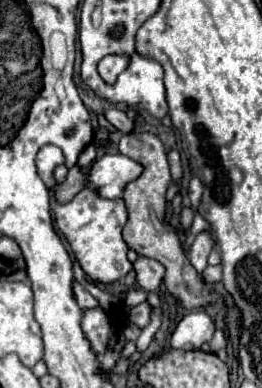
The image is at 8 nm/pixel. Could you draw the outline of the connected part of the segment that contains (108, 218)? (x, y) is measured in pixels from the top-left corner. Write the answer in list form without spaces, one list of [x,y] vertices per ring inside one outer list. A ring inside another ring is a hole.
[[[87,188],[67,204],[57,202],[51,196],[51,208],[55,212],[55,224],[59,232],[65,236],[75,258],[81,262],[91,280],[111,284],[125,278],[133,270],[133,264],[127,258],[129,246],[123,240],[123,228],[127,224],[127,206],[123,198],[109,200],[103,198],[95,188]]]

